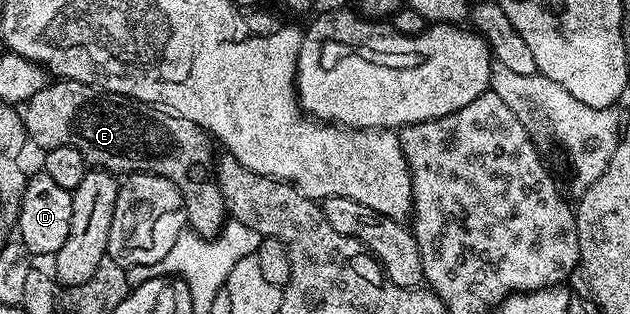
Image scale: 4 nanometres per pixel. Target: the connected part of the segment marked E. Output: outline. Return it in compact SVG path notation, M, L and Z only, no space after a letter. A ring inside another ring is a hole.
M71 79L47 82L40 93L32 93L20 114L31 144L41 149L80 149L91 168L109 171L118 177L140 171L164 177L178 184L182 191L186 222L191 230L213 237L223 229L228 216L224 197L215 182L215 144L200 125L184 121L184 117L172 117L147 103L123 99Z

